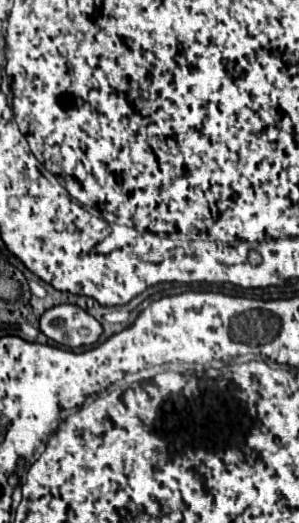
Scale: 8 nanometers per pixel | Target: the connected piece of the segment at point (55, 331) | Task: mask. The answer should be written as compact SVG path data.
M56 305L42 315L40 331L56 343L76 349L94 345L102 335L102 325L76 305Z

